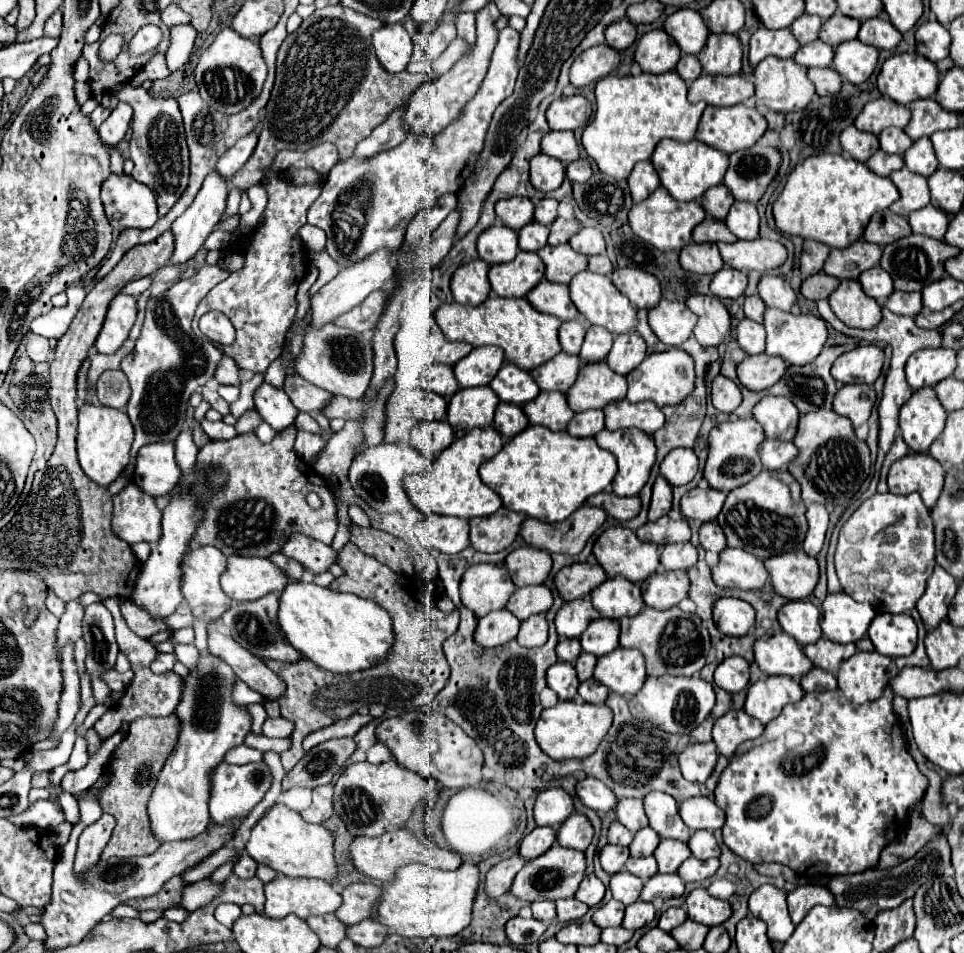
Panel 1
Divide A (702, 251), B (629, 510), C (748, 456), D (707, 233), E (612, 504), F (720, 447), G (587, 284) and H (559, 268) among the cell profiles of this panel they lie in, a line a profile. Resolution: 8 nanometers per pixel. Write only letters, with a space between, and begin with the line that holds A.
A
B E
C F
D
G
H

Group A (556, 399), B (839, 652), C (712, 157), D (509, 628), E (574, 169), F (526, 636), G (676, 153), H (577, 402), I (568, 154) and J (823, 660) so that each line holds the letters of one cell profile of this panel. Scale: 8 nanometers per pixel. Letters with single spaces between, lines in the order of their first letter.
A
B J
C G
D
E
F
H
I

